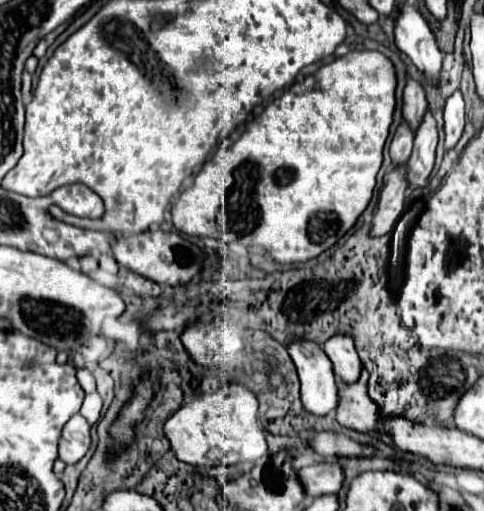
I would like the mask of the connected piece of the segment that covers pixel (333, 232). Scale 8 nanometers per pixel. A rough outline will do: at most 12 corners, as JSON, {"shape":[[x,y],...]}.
{"shape":[[396,67],[294,83],[172,207],[174,227],[330,249],[366,209]]}

